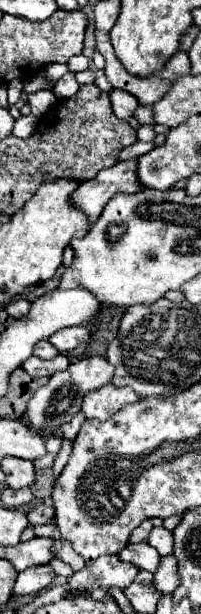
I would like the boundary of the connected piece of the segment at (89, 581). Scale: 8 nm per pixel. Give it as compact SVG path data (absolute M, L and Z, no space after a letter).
M105 555L97 559L93 565L83 567L79 573L73 573L73 577L69 579L69 587L71 593L79 595L91 593L95 587L127 589L137 573L137 567L121 561L117 555Z

